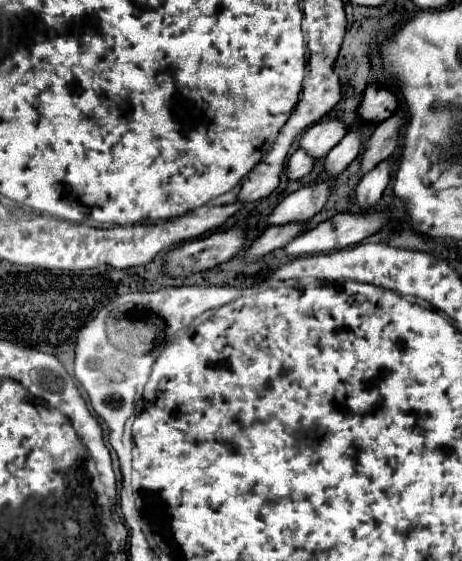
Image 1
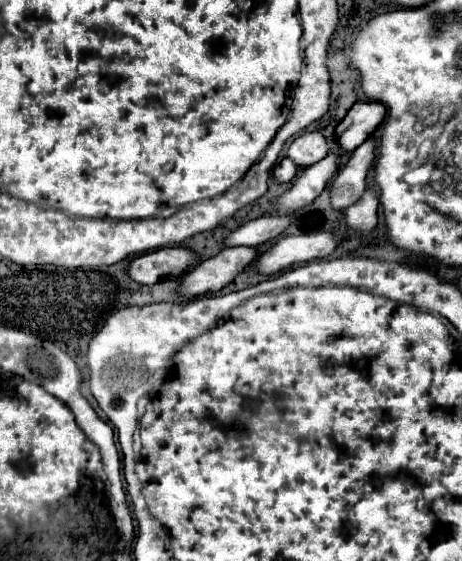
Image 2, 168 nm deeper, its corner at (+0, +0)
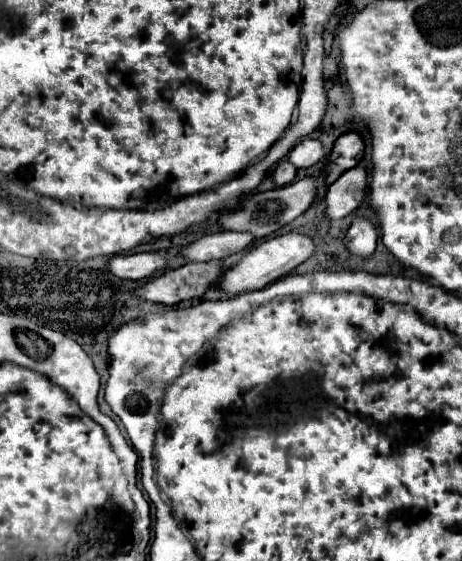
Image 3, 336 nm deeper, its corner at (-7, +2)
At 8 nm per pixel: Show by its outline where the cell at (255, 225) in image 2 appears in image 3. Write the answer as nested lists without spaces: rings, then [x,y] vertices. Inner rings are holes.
[[[219,231],[213,235],[205,235],[191,245],[183,249],[183,257],[189,261],[211,261],[211,259],[223,259],[227,255],[239,253],[247,249],[255,241],[253,235],[247,231],[237,233],[237,231]]]

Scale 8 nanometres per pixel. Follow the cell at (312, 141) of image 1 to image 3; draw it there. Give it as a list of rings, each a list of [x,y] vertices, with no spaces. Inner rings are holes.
[[[303,139],[289,153],[289,161],[299,169],[307,169],[319,163],[323,157],[325,157],[325,149],[317,139]]]

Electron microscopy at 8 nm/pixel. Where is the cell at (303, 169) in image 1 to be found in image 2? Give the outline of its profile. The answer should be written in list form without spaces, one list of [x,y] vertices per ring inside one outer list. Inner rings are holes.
[[[284,157],[276,167],[274,167],[274,179],[278,181],[278,183],[290,183],[294,177],[296,177],[296,173],[298,173],[298,167],[294,165],[294,161],[290,161],[288,157]]]

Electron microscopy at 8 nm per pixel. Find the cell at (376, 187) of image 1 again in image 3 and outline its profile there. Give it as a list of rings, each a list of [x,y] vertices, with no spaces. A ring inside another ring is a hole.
[[[355,217],[345,239],[343,239],[343,243],[353,255],[369,257],[375,251],[377,237],[379,237],[377,227],[367,217]]]

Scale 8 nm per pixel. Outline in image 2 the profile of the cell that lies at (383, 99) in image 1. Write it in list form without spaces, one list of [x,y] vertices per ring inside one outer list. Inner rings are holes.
[[[364,101],[364,103],[354,103],[348,115],[340,121],[336,127],[336,139],[338,145],[352,153],[356,147],[360,147],[370,133],[382,123],[386,115],[384,105],[378,105],[374,101]]]

